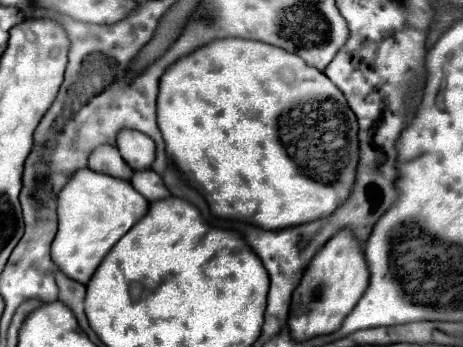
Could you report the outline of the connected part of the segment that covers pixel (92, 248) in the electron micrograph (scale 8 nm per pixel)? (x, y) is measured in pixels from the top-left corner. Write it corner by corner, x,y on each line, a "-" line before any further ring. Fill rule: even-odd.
90,168
74,172
58,194
58,232
50,256
72,280
86,284
110,248
148,212
148,200
128,180
118,180

